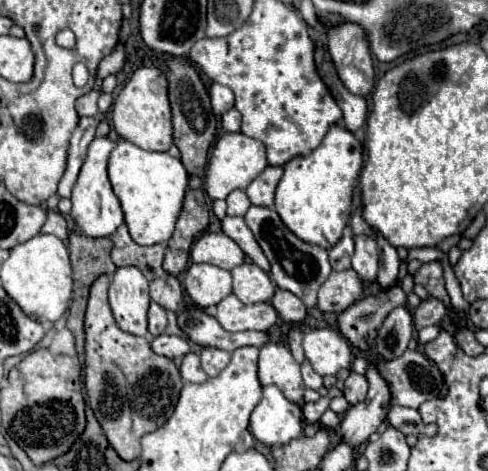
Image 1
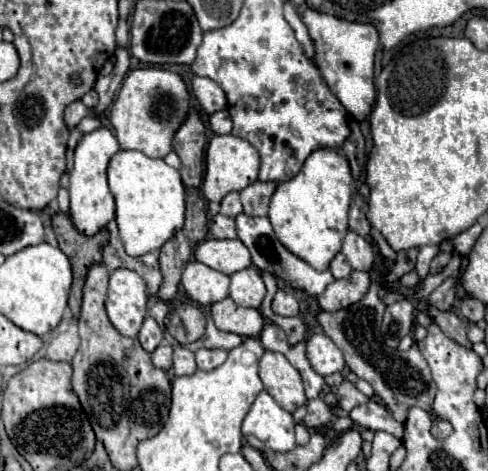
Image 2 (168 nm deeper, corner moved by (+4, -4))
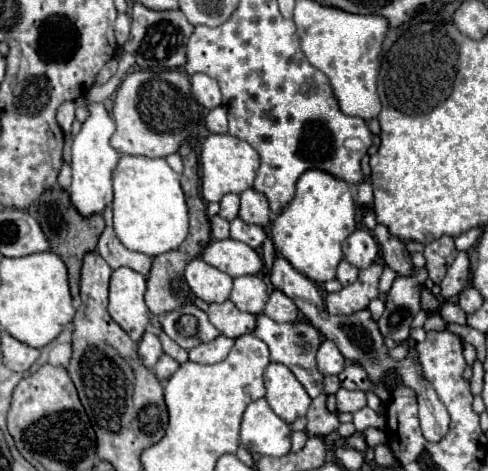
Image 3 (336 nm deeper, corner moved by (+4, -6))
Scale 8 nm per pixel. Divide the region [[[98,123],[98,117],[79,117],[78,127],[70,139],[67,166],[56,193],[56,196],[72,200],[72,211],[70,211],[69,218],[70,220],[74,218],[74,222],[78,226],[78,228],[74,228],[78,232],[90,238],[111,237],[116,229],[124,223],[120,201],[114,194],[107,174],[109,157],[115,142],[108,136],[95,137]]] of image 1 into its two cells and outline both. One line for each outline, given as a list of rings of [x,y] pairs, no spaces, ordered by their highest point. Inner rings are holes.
[[[79,117],[78,127],[74,130],[70,139],[67,166],[58,184],[56,196],[71,199],[73,186],[78,179],[80,167],[84,163],[88,145],[95,138],[98,123],[98,117]]]
[[[108,136],[95,137],[88,145],[84,163],[80,167],[78,179],[71,192],[72,208],[69,214],[70,220],[74,218],[76,230],[90,238],[111,237],[116,229],[124,223],[124,216],[120,201],[114,194],[111,182],[108,179],[107,168],[110,153],[115,142]]]

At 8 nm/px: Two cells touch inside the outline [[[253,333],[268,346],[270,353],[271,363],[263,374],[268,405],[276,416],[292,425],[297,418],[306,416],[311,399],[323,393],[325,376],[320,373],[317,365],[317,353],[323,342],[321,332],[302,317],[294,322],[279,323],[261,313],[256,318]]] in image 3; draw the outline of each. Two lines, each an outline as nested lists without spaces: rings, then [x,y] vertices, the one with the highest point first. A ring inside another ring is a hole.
[[[261,313],[256,318],[256,326],[253,333],[268,346],[271,362],[282,363],[287,366],[292,374],[296,376],[298,382],[304,386],[311,399],[323,393],[325,376],[320,373],[317,365],[317,353],[323,339],[320,338],[321,332],[318,329],[314,328],[311,323],[302,317],[294,322],[279,323]]]
[[[271,362],[265,368],[263,381],[266,400],[276,416],[288,425],[306,416],[311,398],[287,366]]]

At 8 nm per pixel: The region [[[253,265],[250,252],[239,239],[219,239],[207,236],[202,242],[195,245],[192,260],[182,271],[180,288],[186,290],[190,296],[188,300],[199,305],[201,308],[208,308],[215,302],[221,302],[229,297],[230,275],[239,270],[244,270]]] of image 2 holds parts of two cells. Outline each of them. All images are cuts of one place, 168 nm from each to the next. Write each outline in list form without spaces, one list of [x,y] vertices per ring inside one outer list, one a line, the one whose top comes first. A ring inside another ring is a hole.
[[[207,236],[195,245],[192,260],[206,264],[229,277],[234,272],[253,265],[250,252],[239,239],[219,239]]]
[[[191,260],[182,271],[180,288],[186,290],[190,302],[206,309],[229,297],[230,282],[227,274]]]

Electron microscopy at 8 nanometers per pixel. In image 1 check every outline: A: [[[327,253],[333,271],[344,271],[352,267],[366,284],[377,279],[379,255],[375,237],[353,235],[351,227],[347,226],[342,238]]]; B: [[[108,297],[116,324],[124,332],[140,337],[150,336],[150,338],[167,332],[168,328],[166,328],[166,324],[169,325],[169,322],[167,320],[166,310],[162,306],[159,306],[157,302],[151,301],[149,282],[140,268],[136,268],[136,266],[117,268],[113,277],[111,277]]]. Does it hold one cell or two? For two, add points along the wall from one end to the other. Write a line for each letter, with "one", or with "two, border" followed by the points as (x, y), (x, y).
A: two, border (353, 235), (354, 250), (350, 259), (351, 266)
B: two, border (151, 301), (146, 314), (149, 335)

